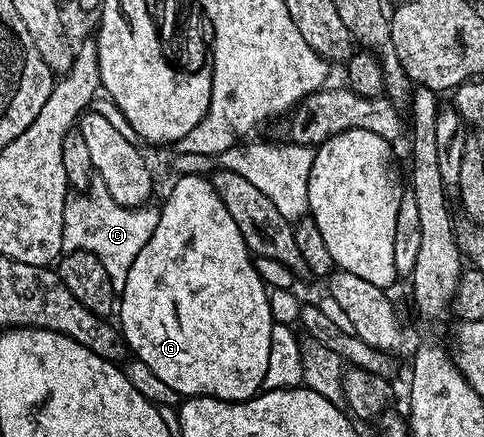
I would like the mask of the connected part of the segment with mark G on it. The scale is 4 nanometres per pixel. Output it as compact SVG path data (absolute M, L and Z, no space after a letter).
M180 174L177 182L173 184L164 206L159 207L160 219L150 236L150 240L134 256L134 264L130 264L130 276L126 276L126 288L118 294L118 314L120 322L118 329L124 335L124 345L134 355L134 358L146 364L158 379L167 387L172 388L179 396L184 398L217 398L223 402L246 402L255 398L264 385L266 364L270 364L270 332L273 328L271 316L270 290L255 270L254 255L248 249L246 240L242 240L242 232L238 232L238 224L234 224L234 216L226 212L226 204L212 187L211 181L203 174Z

